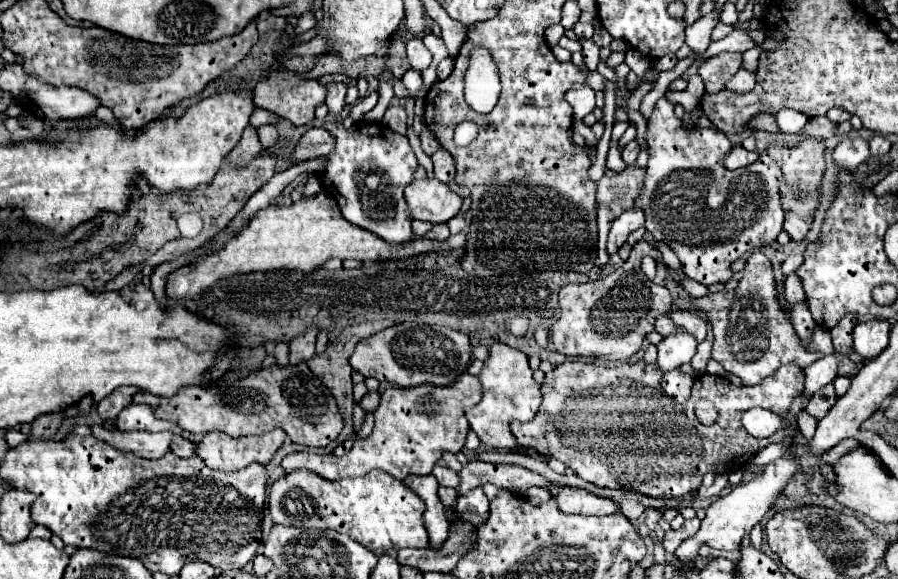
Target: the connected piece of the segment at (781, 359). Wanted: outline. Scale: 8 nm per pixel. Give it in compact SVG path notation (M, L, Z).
M754 251L748 257L736 287L696 297L692 299L692 309L700 311L714 329L712 359L716 359L728 373L738 375L744 385L758 385L782 363L794 363L804 369L824 357L819 352L810 353L800 345L800 337L796 335L792 323L784 317L778 303L770 259L760 251Z

